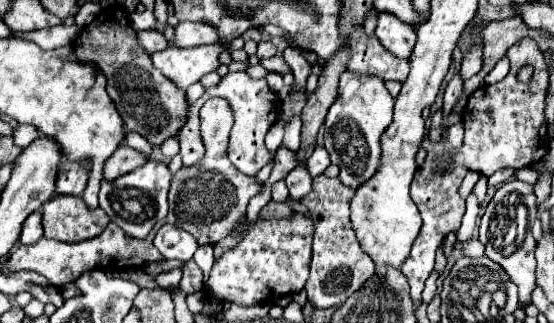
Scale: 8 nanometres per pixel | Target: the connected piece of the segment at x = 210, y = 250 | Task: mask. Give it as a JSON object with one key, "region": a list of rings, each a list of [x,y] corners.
{"region":[[[211,244],[199,246],[193,256],[194,261],[203,271],[203,289],[206,289],[206,282],[210,270],[214,264],[214,247]]]}

